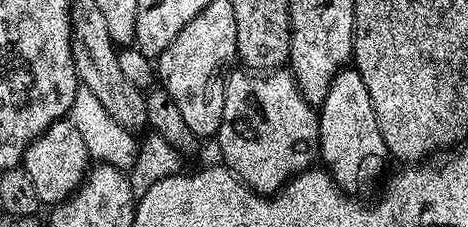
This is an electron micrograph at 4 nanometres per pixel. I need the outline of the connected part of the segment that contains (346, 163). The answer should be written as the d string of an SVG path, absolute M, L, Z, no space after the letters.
M350 67L339 68L330 80L328 96L320 106L320 161L328 167L328 172L343 190L350 191L358 172L365 165L378 165L387 160L384 139L378 133L376 111L370 109L368 87L362 85L357 70Z

